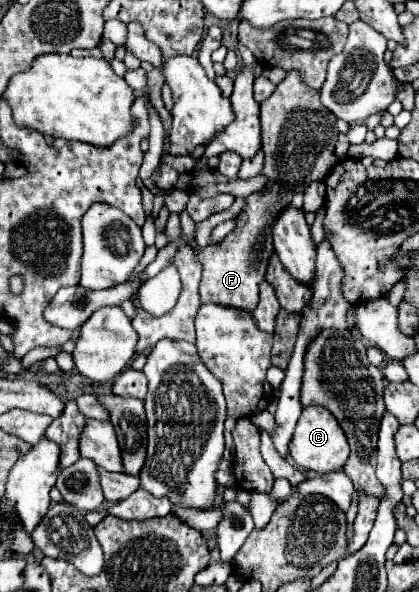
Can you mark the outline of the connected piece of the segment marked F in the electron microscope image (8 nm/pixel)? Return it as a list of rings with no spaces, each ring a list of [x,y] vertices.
[[[289,71],[287,77],[277,85],[273,95],[261,103],[261,151],[265,153],[265,165],[261,175],[267,177],[267,185],[263,191],[253,193],[245,197],[245,205],[241,213],[235,219],[235,229],[221,241],[221,243],[209,243],[199,251],[199,261],[203,265],[203,279],[201,279],[201,301],[203,303],[217,303],[223,307],[235,307],[243,311],[253,311],[257,307],[259,299],[259,285],[265,279],[265,271],[269,265],[273,249],[271,239],[271,225],[277,215],[289,207],[291,197],[295,193],[301,193],[311,181],[323,181],[329,171],[337,165],[337,157],[333,153],[335,141],[337,141],[337,117],[333,117],[319,101],[319,91],[307,87],[301,81],[301,75],[297,71]]]

